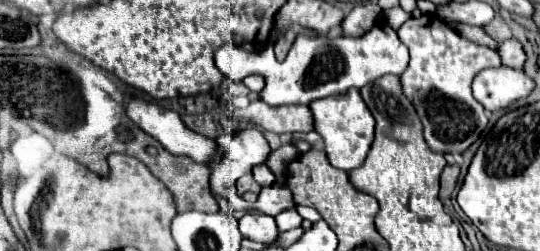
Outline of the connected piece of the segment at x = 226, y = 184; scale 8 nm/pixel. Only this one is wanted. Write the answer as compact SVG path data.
M246 129L246 131L240 131L240 133L236 133L236 135L222 135L218 141L218 151L220 151L220 155L212 161L212 177L210 177L210 191L212 191L212 195L220 195L220 197L224 197L224 199L228 199L228 203L234 207L234 209L248 209L248 203L238 195L238 191L236 191L236 181L242 177L242 175L246 175L246 173L250 173L252 171L252 167L256 167L256 165L262 165L262 163L266 163L266 159L268 159L268 155L270 155L270 145L268 145L268 141L264 139L264 135L262 135L262 131L260 129Z

